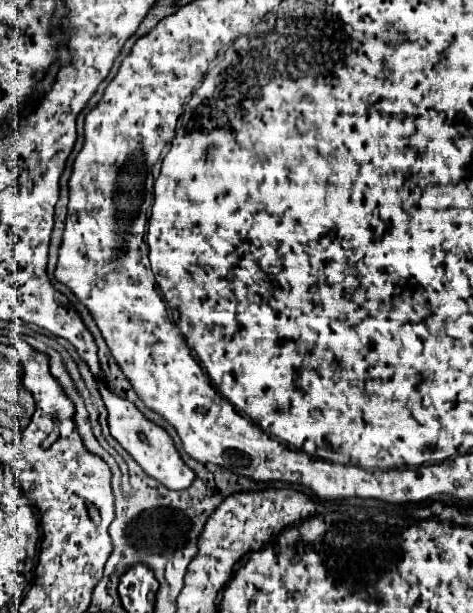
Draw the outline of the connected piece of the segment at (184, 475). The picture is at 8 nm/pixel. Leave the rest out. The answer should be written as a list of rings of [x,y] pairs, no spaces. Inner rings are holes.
[[[103,374],[97,376],[97,382],[99,382],[99,392],[101,392],[101,398],[105,402],[105,408],[109,408],[109,420],[107,422],[109,422],[111,436],[133,456],[133,460],[151,478],[161,482],[165,488],[169,488],[169,490],[185,490],[185,488],[189,488],[193,484],[193,480],[195,480],[195,472],[181,460],[179,452],[173,446],[171,436],[161,426],[157,426],[151,420],[147,420],[135,408],[135,404],[131,404],[125,398],[119,398],[117,394],[113,394],[109,390],[109,386],[103,384]],[[119,408],[125,408],[125,410],[119,410]]]

